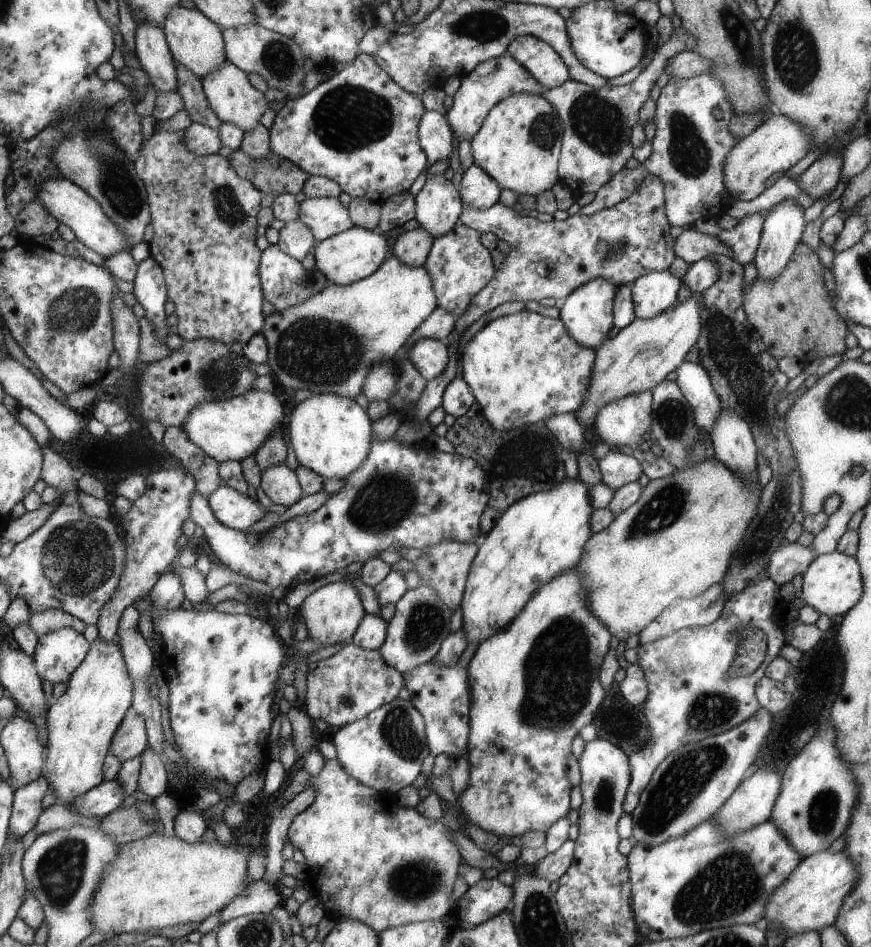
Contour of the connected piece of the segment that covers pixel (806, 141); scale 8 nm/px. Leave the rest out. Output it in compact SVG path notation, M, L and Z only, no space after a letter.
M775 113L754 129L748 136L741 138L727 154L723 164L724 182L727 192L732 194L735 200L752 200L760 196L766 189L766 180L785 170L785 172L812 148L811 137L803 132L803 127L795 123L790 117Z

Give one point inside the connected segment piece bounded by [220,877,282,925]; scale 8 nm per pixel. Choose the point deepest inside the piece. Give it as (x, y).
(259, 896)

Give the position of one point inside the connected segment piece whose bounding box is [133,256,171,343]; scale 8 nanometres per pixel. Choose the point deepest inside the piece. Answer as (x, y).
(150, 287)

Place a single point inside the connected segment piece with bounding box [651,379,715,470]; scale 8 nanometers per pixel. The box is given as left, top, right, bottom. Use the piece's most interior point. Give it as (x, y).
(674, 427)

